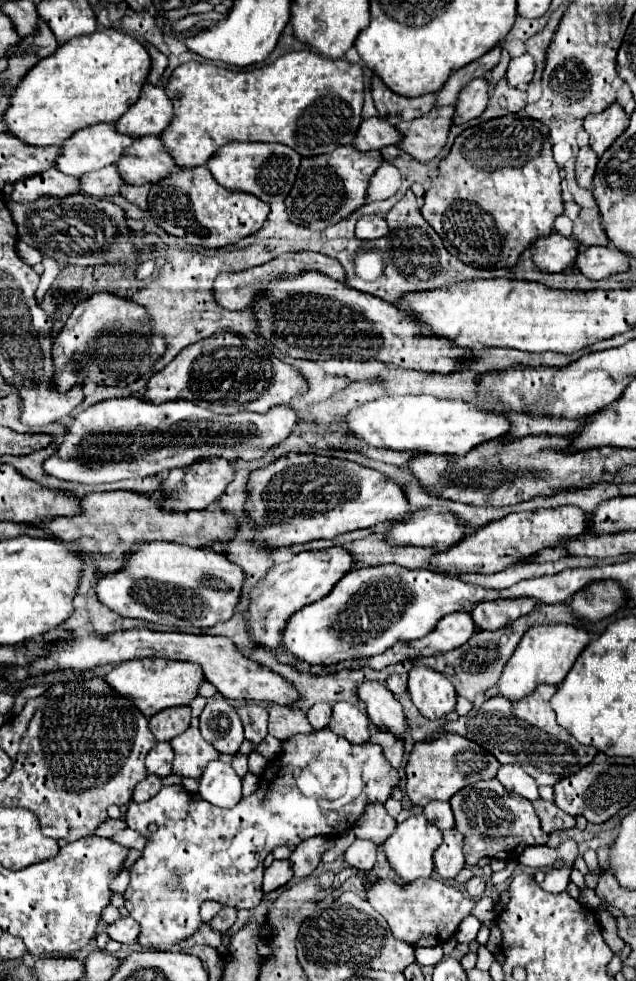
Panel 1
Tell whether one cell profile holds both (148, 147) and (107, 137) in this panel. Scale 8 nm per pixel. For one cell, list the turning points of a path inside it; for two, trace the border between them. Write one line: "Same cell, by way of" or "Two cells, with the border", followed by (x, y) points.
Two cells, with the border (114, 165), (122, 157), (123, 151), (126, 150), (126, 148), (130, 146), (132, 142), (134, 142), (134, 137)

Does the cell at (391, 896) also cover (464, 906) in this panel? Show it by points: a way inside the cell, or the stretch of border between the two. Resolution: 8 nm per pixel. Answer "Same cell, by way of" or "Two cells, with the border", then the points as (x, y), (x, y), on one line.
Same cell, by way of (453, 915)

